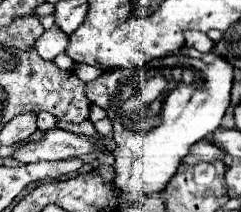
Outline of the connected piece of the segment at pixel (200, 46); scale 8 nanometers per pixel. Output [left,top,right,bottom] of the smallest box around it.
[186,32,214,52]

